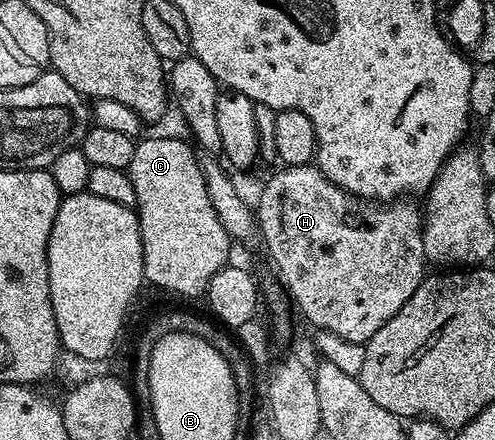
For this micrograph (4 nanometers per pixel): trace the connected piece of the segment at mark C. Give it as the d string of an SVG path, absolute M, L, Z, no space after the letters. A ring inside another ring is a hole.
M144 138L137 142L128 169L131 184L135 184L144 281L185 298L202 297L208 291L211 276L230 261L229 233L219 224L215 208L211 208L198 151L181 138Z

